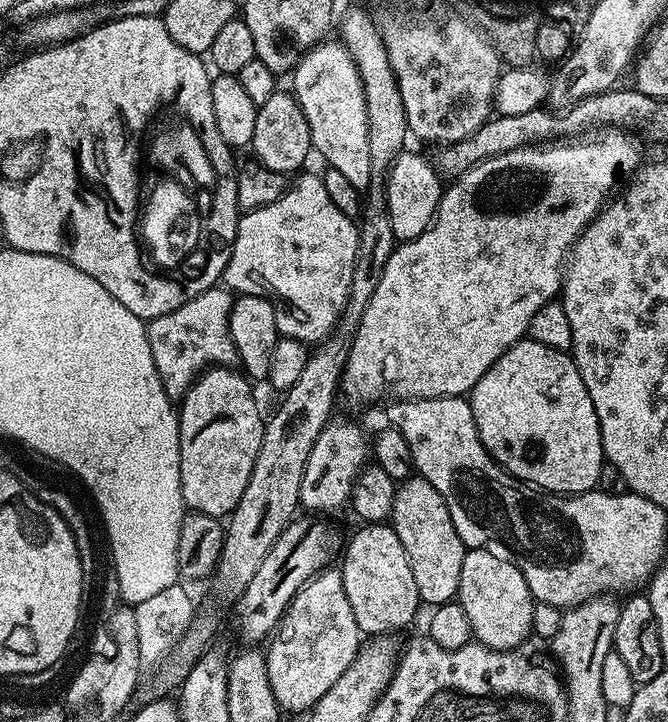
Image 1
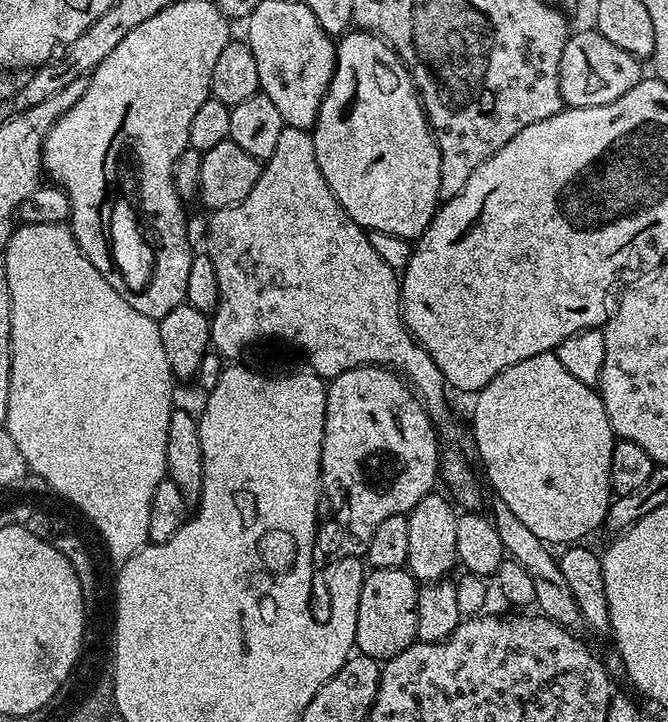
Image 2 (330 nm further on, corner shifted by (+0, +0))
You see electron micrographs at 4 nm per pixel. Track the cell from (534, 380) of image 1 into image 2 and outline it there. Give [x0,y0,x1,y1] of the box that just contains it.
[472,351,614,546]

